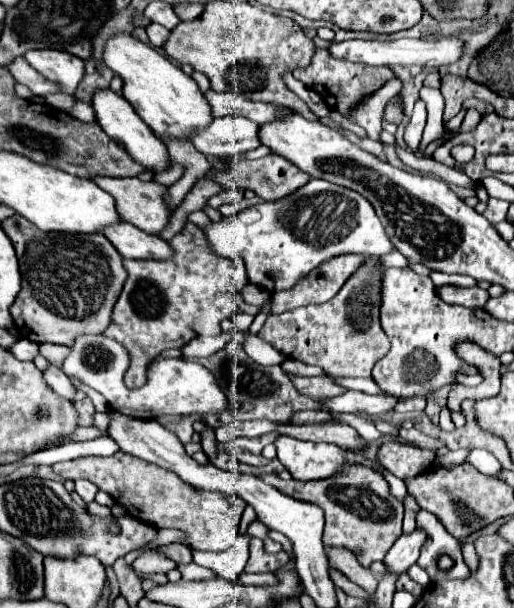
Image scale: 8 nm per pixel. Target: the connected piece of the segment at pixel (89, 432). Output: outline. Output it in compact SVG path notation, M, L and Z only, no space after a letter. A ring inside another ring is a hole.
M91 425L91 427L79 427L79 429L73 433L73 439L71 439L71 441L97 439L97 437L103 437L103 435L107 435L107 431L101 431L101 429L97 429L95 425Z

